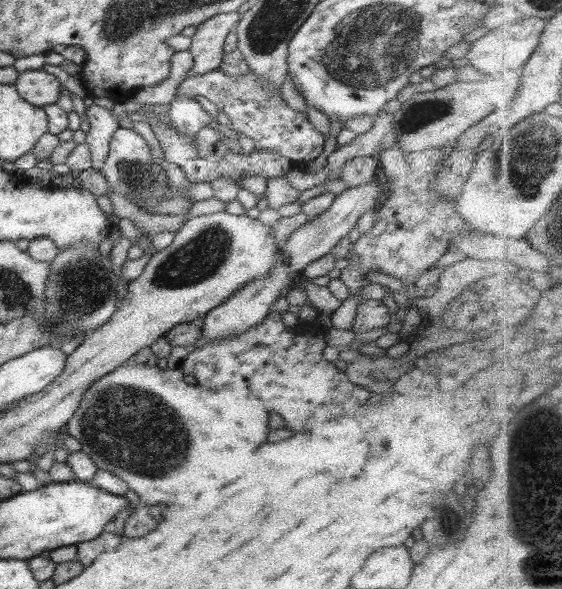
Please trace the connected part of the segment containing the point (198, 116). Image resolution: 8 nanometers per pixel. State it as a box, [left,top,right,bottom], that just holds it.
[167,96,210,137]

